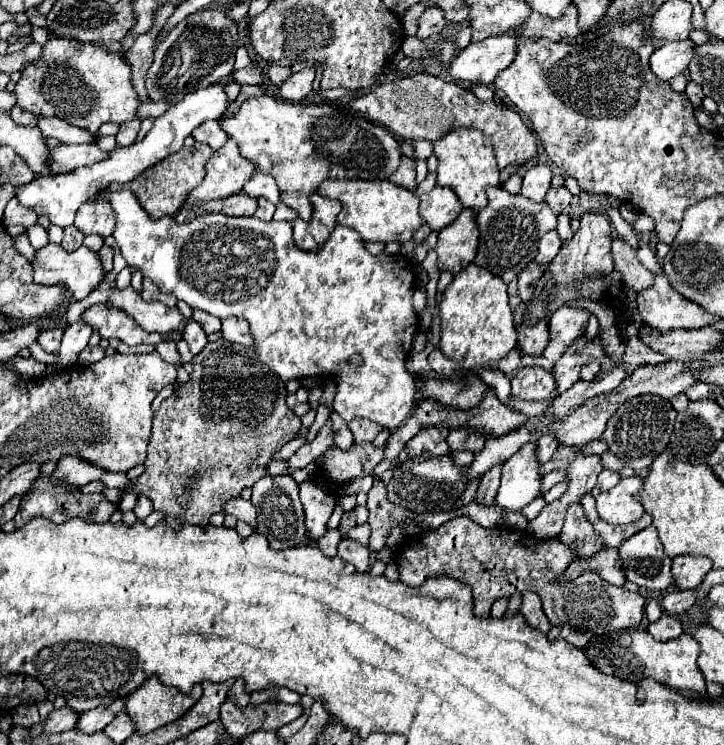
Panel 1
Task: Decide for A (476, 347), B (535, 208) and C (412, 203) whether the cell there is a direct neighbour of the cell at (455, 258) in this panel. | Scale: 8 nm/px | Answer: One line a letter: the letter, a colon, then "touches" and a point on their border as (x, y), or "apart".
A: touches (463, 268)
B: touches (478, 237)
C: apart

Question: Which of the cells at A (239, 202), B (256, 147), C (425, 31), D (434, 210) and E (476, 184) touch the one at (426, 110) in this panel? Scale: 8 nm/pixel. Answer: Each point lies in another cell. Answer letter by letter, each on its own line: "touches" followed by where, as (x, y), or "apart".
A: apart
B: touches (374, 122)
C: apart
D: apart
E: touches (482, 133)

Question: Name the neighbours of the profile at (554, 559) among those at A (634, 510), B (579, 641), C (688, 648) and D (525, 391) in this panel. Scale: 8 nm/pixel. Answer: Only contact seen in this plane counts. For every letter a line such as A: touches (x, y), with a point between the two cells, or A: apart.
A: apart
B: touches (575, 629)
C: touches (622, 630)
D: apart

